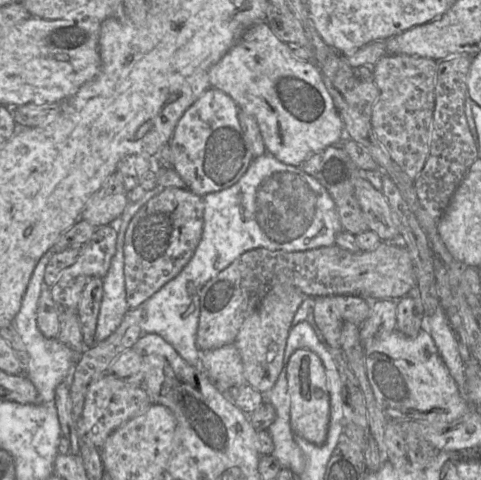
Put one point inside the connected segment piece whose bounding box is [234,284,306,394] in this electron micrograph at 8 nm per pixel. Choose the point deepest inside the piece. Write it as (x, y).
(261, 341)

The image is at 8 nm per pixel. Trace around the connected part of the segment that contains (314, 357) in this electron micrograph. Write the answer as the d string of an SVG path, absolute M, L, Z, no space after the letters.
M297 349L287 364L287 383L290 397L290 424L294 435L315 445L327 439L330 423L330 396L325 369L319 356L308 349Z

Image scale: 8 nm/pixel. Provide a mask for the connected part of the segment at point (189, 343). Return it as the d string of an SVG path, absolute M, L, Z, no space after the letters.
M270 153L254 158L244 175L231 187L212 192L204 200L204 226L202 238L191 260L182 271L150 299L143 303L140 328L143 334L162 336L190 365L200 367L202 352L197 346L200 315L200 292L203 286L227 268L243 253L256 248L271 251L303 252L335 245L335 238L343 228L335 203L324 186L299 167L284 164Z

